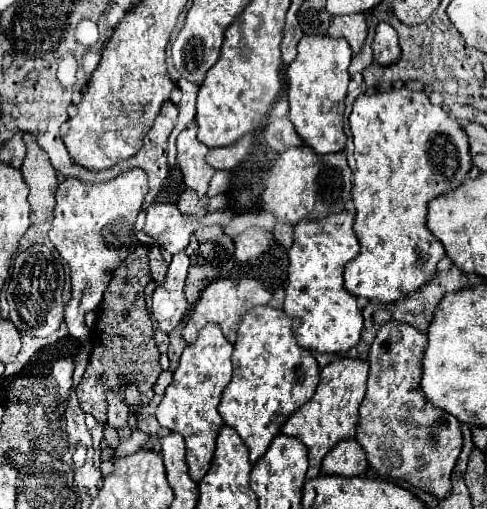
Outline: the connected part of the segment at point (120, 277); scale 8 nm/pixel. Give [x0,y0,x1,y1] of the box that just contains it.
[76,244,162,424]

